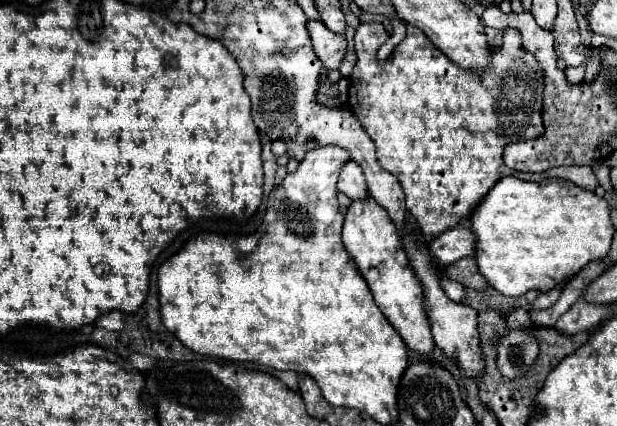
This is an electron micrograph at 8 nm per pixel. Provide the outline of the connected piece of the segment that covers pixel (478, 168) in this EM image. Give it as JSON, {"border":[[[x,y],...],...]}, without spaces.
{"border":[[[407,25],[405,39],[393,49],[389,59],[357,61],[353,67],[347,105],[353,117],[373,139],[381,167],[397,175],[403,185],[407,211],[413,215],[425,237],[435,237],[471,215],[471,209],[487,195],[487,189],[491,189],[499,177],[509,173],[525,181],[561,177],[575,181],[589,191],[599,185],[591,167],[553,167],[543,173],[519,173],[507,169],[503,163],[503,149],[509,143],[543,135],[543,67],[539,65],[539,59],[523,47],[521,33],[511,27],[503,29],[501,39],[489,49],[489,55],[491,59],[483,71],[463,69],[451,63],[421,29]]]}

